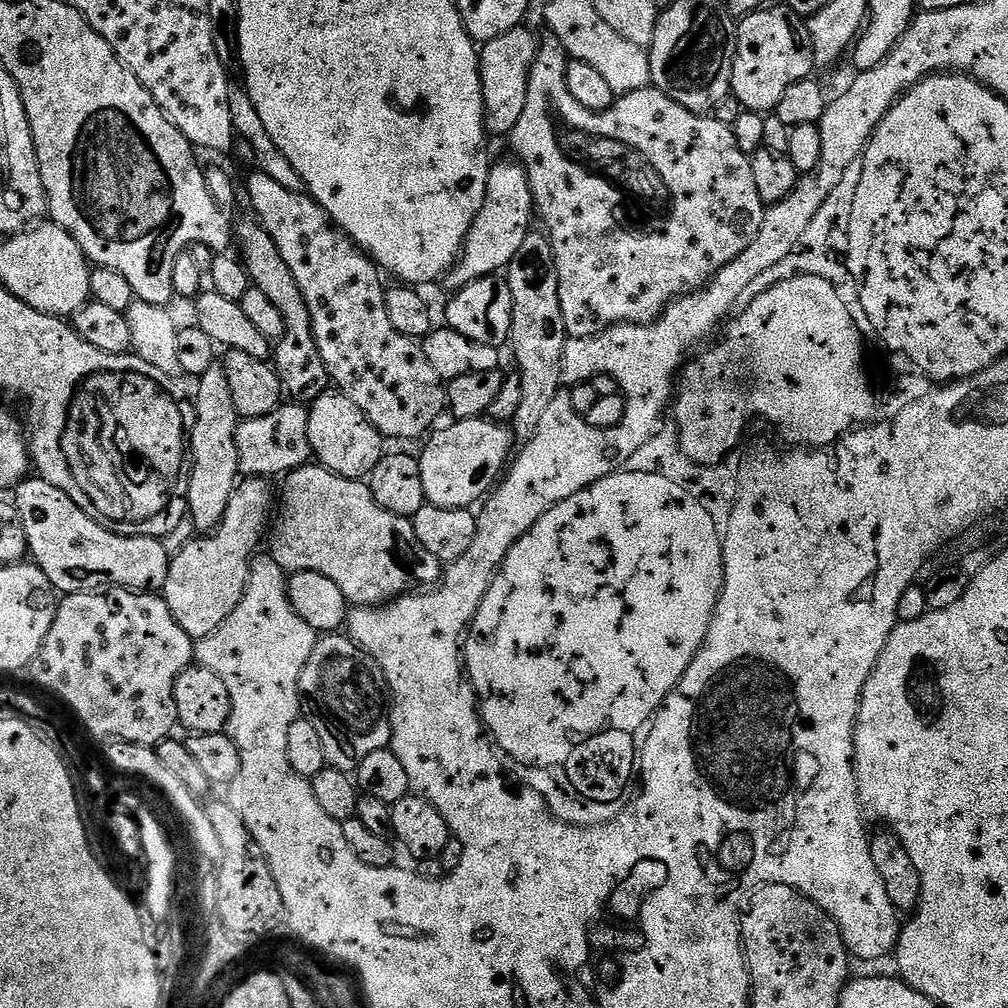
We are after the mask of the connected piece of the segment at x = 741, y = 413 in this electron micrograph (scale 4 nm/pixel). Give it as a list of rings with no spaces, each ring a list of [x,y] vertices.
[[[792,280],[792,284],[780,284],[776,292],[760,296],[744,316],[729,319],[722,328],[724,337],[713,348],[697,351],[684,376],[677,411],[689,455],[722,464],[741,447],[740,439],[748,423],[756,419],[769,420],[792,446],[827,448],[842,439],[851,420],[863,419],[871,411],[871,396],[864,382],[866,349],[860,327],[857,321],[848,320],[833,287],[824,284],[824,280]]]

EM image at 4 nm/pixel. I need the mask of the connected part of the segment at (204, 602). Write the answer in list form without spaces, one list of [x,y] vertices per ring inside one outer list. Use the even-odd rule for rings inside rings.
[[[244,478],[230,494],[226,514],[217,528],[193,538],[181,552],[171,557],[168,577],[162,589],[178,626],[193,641],[206,638],[230,618],[242,594],[248,589],[250,565],[257,555],[260,539],[265,539],[274,516],[274,492],[267,479]]]

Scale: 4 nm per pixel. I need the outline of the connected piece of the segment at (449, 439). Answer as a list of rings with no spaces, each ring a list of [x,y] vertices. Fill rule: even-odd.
[[[491,418],[456,420],[451,423],[445,428],[437,427],[427,437],[428,445],[424,453],[419,453],[422,490],[425,501],[434,506],[471,509],[479,505],[501,479],[514,452],[513,431],[511,427]]]

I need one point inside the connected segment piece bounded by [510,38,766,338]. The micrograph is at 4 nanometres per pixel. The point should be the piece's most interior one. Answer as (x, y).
(646, 202)

